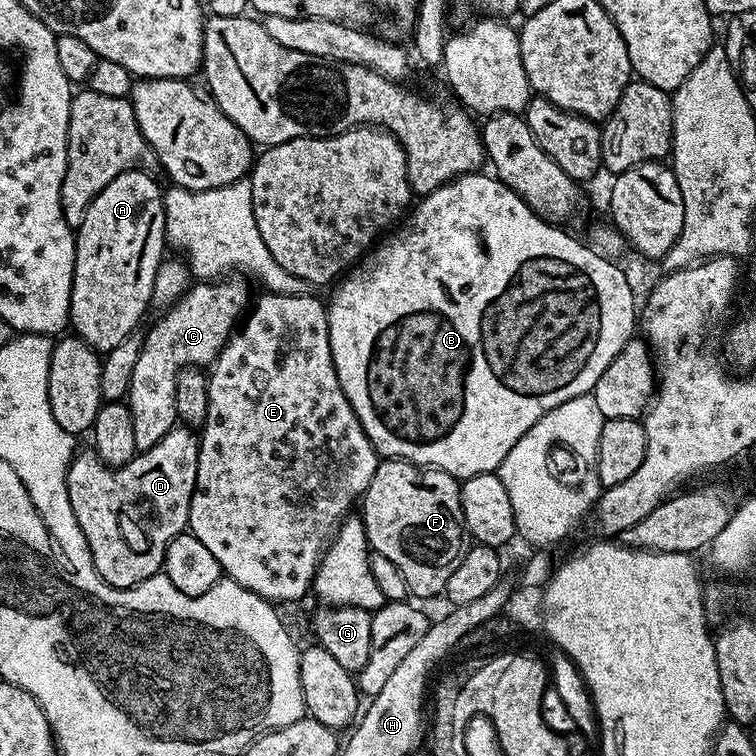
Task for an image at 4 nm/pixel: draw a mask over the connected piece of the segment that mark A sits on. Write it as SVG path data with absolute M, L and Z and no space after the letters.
M144 170L118 174L106 190L92 199L84 221L75 229L70 328L101 354L114 350L122 338L141 327L140 319L152 302L154 274L166 256L164 192L154 177L140 171Z

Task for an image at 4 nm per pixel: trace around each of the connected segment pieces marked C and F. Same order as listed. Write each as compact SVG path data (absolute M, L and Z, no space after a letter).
M236 274L227 278L217 278L211 282L193 283L183 298L163 314L157 315L160 317L153 322L152 329L143 333L142 350L138 354L138 362L134 366L134 378L130 378L130 390L126 397L130 418L134 418L134 442L137 452L150 450L150 446L157 444L177 423L174 382L181 370L193 366L211 366L220 357L224 343L237 327L238 318L243 317L249 307L247 283L249 284L247 279Z
M384 458L363 494L362 519L369 549L398 566L413 597L439 597L454 574L454 566L462 562L466 529L460 486L457 477L440 468Z

